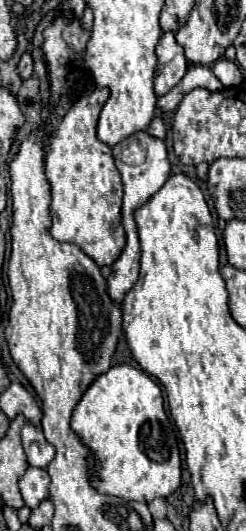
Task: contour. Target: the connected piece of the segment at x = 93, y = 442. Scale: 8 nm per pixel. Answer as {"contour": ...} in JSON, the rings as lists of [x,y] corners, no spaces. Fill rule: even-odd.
{"contour":[[[113,365],[101,373],[81,395],[77,409],[73,409],[71,427],[101,461],[101,469],[93,479],[97,491],[151,503],[157,497],[171,495],[179,487],[181,459],[177,433],[165,415],[161,387],[141,369]]]}

